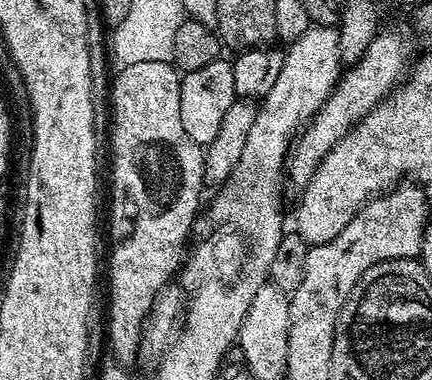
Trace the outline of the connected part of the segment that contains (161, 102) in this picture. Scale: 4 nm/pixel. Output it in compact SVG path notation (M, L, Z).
M145 61L140 64L123 65L114 78L114 87L110 90L110 319L106 322L106 330L110 333L110 350L115 363L129 364L138 354L142 346L142 329L151 317L154 301L158 295L171 285L170 277L174 269L181 267L187 253L186 237L194 226L194 217L198 214L198 205L202 202L202 186L204 187L204 150L184 132L184 124L180 121L180 74L170 62Z

